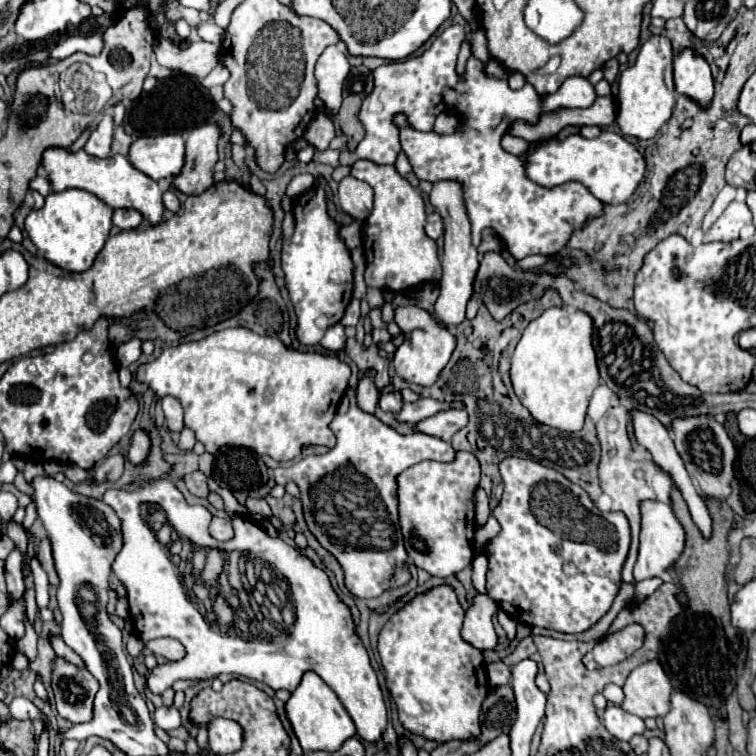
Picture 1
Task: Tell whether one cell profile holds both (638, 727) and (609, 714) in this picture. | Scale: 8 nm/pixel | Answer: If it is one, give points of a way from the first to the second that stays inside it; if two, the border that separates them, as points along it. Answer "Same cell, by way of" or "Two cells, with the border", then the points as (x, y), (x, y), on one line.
Same cell, by way of (611, 712)

